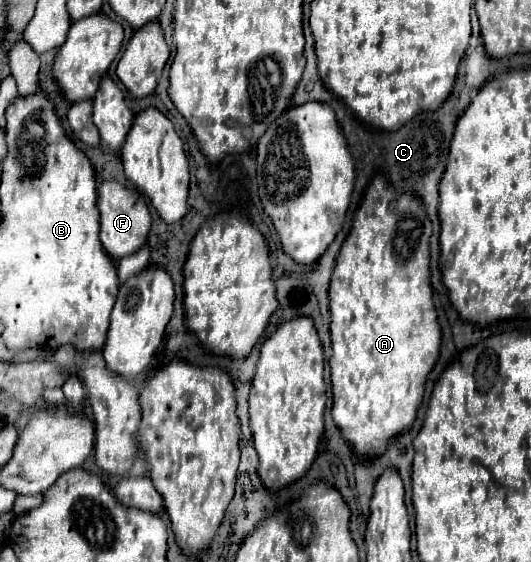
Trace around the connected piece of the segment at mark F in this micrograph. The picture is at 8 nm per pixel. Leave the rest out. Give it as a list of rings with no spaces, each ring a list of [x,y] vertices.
[[[101,181],[97,187],[97,209],[101,215],[99,239],[111,257],[125,257],[147,243],[151,215],[147,205],[141,205],[137,193],[131,193],[117,181]]]

